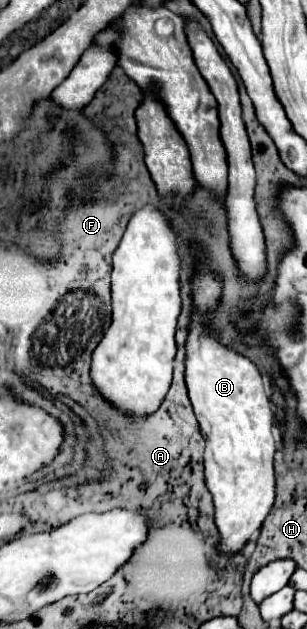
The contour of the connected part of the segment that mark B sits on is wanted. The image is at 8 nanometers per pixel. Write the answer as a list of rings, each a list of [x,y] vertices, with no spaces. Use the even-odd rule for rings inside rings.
[[[194,316],[186,344],[186,386],[206,440],[206,486],[214,498],[214,522],[220,534],[218,554],[234,556],[262,530],[274,506],[272,404],[260,370],[208,334],[202,316]]]

